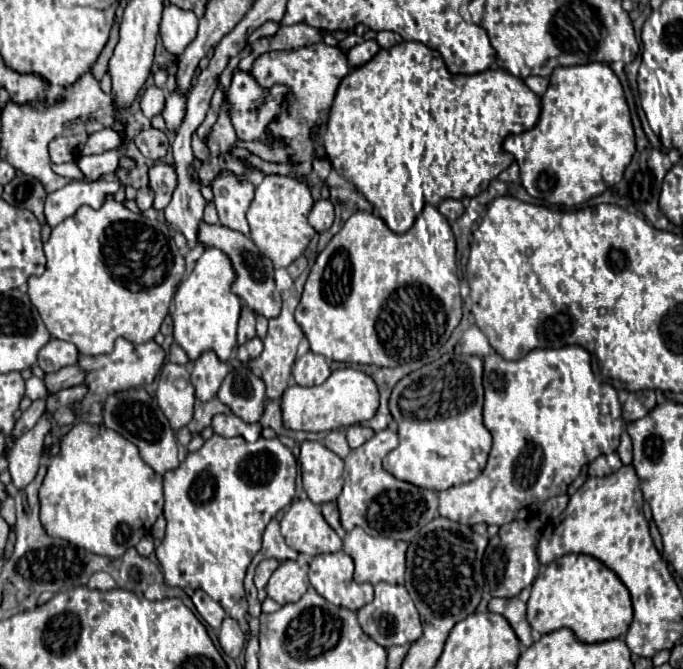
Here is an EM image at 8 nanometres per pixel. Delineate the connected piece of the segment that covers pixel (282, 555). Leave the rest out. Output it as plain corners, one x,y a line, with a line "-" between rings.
272,519
266,525
264,537
262,537
262,549
258,553
258,559
278,559
278,561
286,561
286,559
296,559
298,553
294,549
290,549
284,541
284,537
280,535
280,523
276,519

